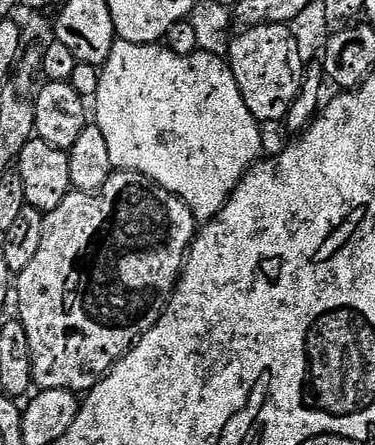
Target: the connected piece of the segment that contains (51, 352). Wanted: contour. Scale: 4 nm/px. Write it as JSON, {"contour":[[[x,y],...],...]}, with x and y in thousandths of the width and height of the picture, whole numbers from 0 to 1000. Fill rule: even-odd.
{"contour":[[[323,382],[315,387],[299,387],[291,398],[280,404],[280,413],[253,434],[213,434],[192,431],[173,440],[173,449],[163,449],[163,458],[152,458],[152,467],[123,474],[115,494],[115,519],[109,521],[109,557],[99,557],[99,575],[88,575],[88,584],[77,584],[77,593],[45,618],[45,643],[51,634],[51,706],[45,706],[48,721],[61,726],[67,737],[67,755],[77,755],[77,791],[83,793],[83,818],[85,818],[85,861],[104,876],[187,876],[192,881],[229,881],[245,876],[267,849],[285,840],[307,822],[309,813],[317,813],[336,800],[349,780],[368,769],[373,755],[387,746],[397,746],[397,737],[408,737],[419,728],[419,719],[432,710],[435,697],[445,688],[448,674],[456,672],[459,656],[467,654],[467,640],[477,634],[477,620],[488,613],[488,593],[499,584],[499,566],[509,560],[509,546],[520,542],[520,528],[525,524],[525,501],[515,476],[496,458],[475,445],[472,438],[451,434],[440,422],[429,422],[419,411],[403,409],[381,391],[368,391],[363,382]]]}

